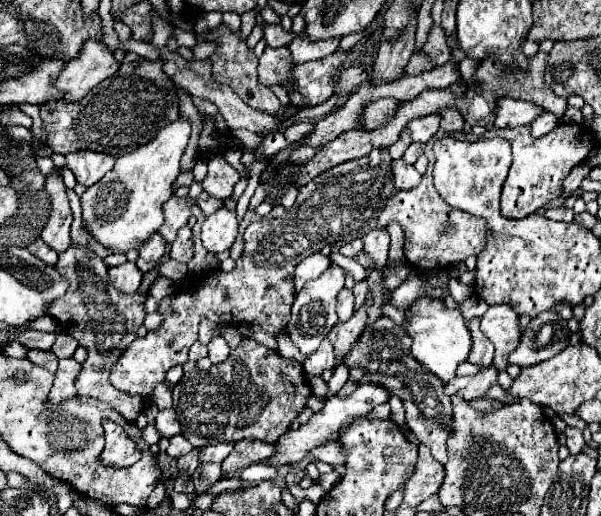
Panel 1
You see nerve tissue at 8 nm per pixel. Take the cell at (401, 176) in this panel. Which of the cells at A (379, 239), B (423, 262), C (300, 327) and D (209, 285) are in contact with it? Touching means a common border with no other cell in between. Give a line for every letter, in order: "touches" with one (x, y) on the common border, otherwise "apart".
A: apart
B: touches (412, 187)
C: apart
D: touches (392, 177)

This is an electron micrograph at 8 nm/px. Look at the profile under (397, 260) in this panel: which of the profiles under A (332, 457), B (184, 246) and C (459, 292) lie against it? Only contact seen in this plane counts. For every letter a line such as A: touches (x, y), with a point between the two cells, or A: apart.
A: apart
B: apart
C: apart

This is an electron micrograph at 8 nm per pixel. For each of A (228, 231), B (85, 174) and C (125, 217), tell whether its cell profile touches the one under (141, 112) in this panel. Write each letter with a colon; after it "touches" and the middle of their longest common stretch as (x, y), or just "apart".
A: apart
B: touches (92, 150)
C: touches (150, 139)

